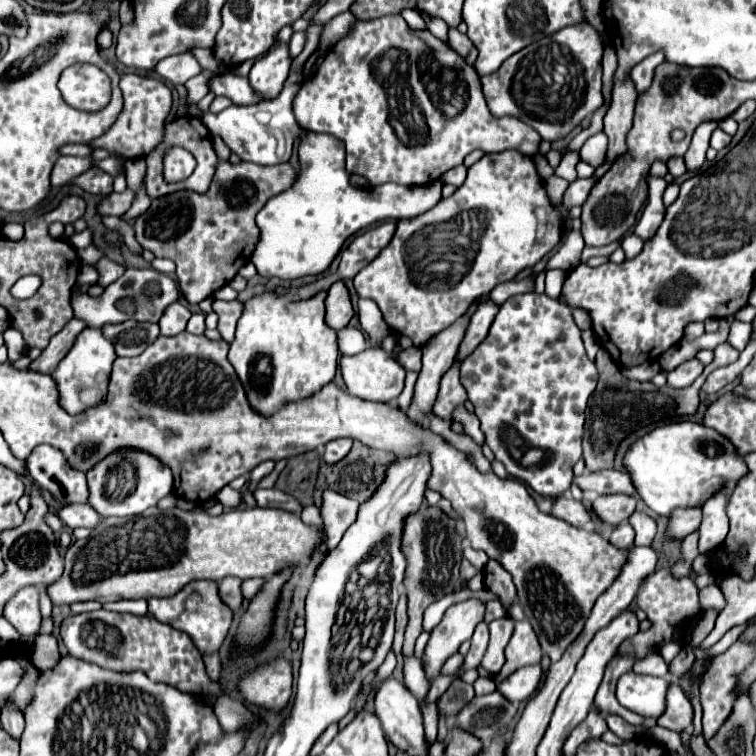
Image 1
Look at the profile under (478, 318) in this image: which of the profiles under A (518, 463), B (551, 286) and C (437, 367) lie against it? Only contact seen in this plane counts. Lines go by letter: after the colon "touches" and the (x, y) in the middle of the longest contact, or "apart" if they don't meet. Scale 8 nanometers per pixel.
A: touches (486, 334)
B: apart
C: touches (463, 337)

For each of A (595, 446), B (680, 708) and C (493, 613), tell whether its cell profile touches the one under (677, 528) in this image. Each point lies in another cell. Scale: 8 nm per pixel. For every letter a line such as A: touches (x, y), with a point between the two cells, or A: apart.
A: apart
B: apart
C: apart

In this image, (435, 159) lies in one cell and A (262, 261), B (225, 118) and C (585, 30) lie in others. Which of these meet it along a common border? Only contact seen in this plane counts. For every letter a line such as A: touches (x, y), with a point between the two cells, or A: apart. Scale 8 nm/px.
A: touches (335, 138)
B: touches (292, 108)
C: touches (505, 115)

